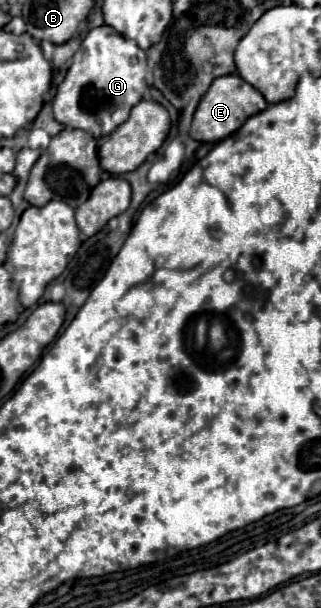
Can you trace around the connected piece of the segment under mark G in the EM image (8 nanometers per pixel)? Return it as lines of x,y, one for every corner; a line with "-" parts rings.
108,27
92,29
82,41
80,49
74,53
64,81
58,85
54,97
56,121
74,129
82,129
96,139
110,135
128,119
130,109
148,89
146,71
146,51
142,51
134,41
118,33
110,33

